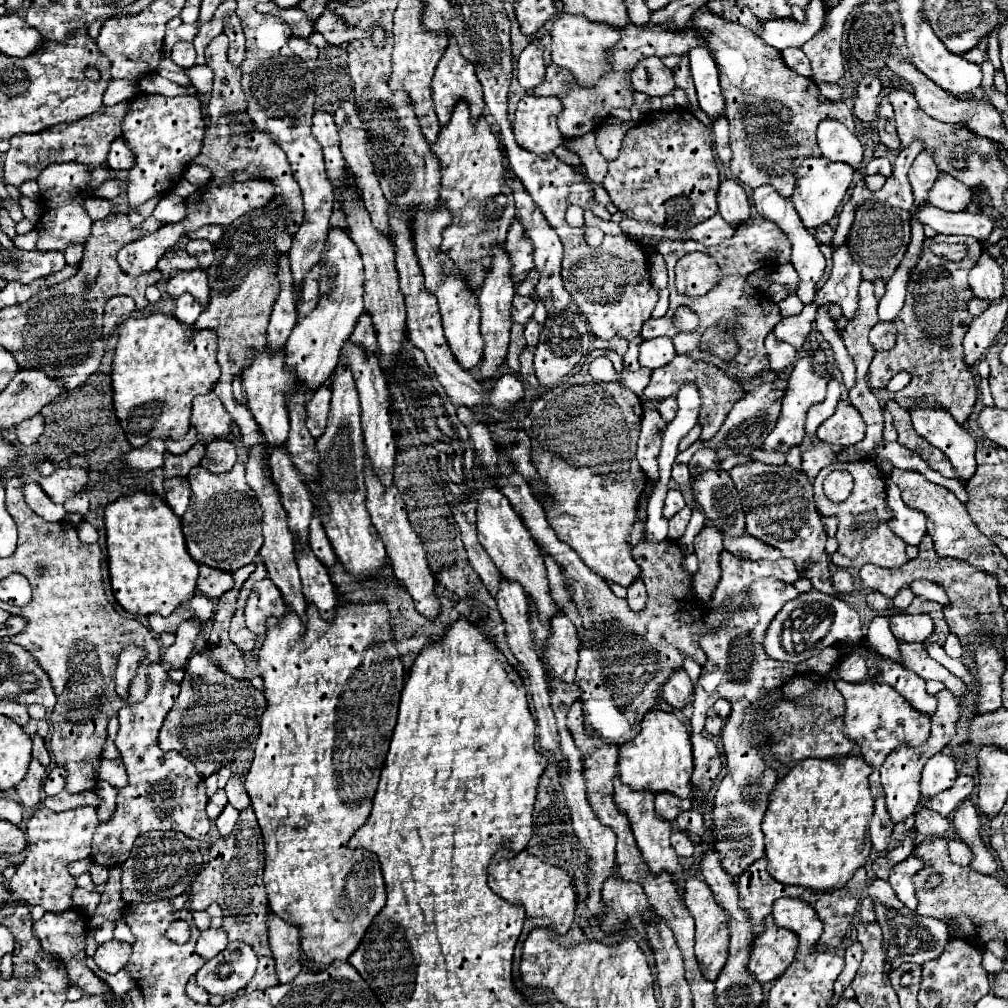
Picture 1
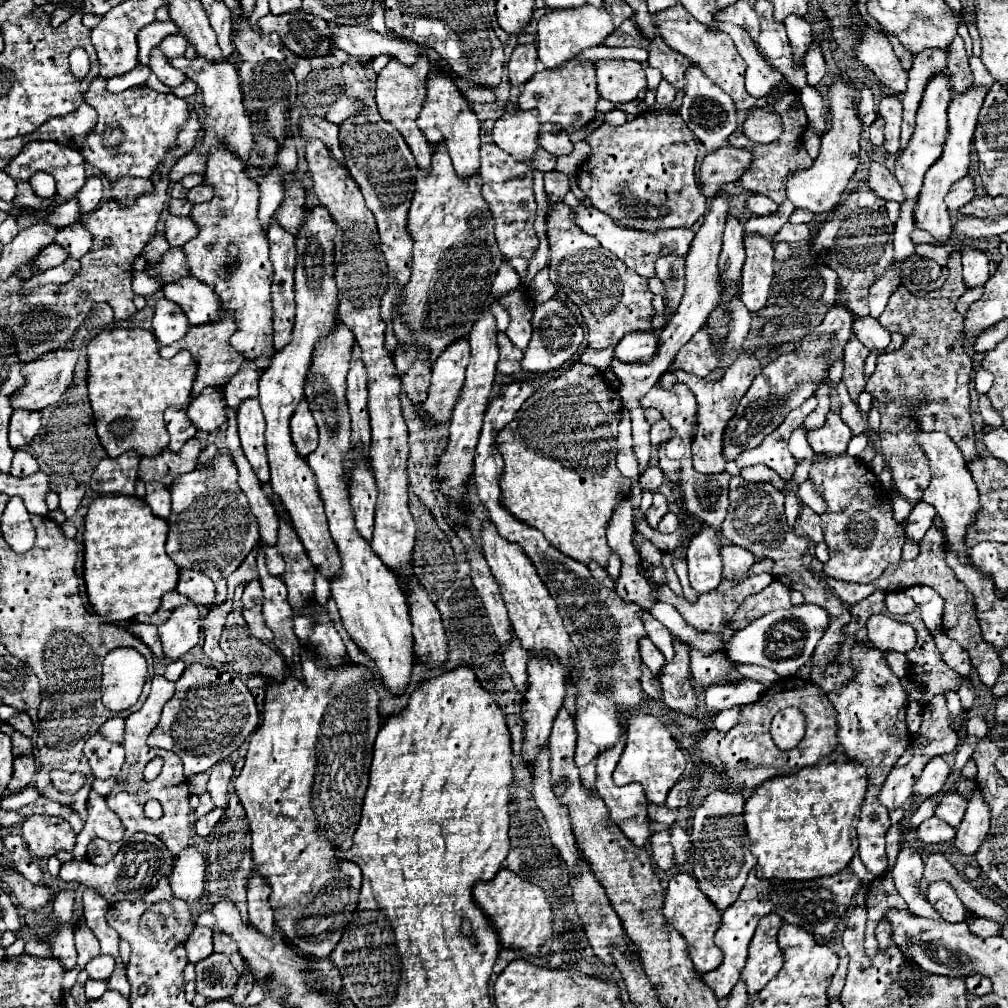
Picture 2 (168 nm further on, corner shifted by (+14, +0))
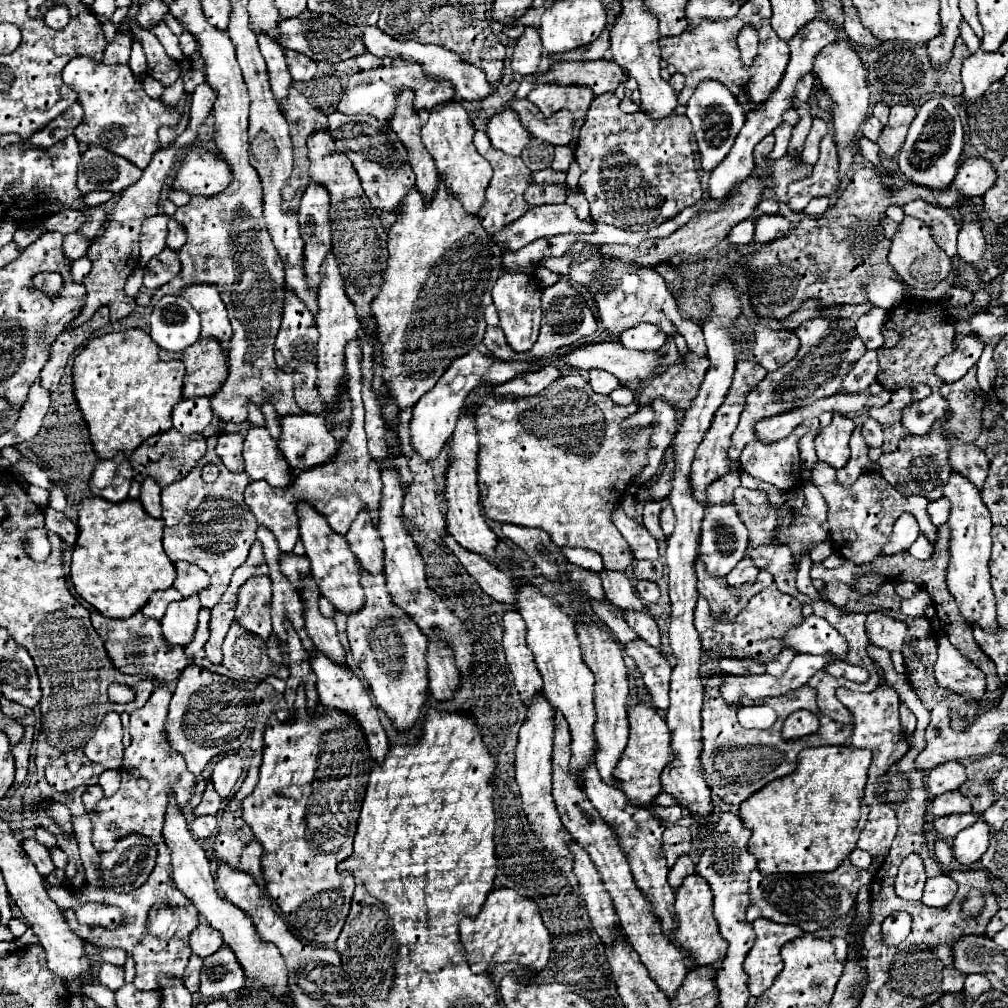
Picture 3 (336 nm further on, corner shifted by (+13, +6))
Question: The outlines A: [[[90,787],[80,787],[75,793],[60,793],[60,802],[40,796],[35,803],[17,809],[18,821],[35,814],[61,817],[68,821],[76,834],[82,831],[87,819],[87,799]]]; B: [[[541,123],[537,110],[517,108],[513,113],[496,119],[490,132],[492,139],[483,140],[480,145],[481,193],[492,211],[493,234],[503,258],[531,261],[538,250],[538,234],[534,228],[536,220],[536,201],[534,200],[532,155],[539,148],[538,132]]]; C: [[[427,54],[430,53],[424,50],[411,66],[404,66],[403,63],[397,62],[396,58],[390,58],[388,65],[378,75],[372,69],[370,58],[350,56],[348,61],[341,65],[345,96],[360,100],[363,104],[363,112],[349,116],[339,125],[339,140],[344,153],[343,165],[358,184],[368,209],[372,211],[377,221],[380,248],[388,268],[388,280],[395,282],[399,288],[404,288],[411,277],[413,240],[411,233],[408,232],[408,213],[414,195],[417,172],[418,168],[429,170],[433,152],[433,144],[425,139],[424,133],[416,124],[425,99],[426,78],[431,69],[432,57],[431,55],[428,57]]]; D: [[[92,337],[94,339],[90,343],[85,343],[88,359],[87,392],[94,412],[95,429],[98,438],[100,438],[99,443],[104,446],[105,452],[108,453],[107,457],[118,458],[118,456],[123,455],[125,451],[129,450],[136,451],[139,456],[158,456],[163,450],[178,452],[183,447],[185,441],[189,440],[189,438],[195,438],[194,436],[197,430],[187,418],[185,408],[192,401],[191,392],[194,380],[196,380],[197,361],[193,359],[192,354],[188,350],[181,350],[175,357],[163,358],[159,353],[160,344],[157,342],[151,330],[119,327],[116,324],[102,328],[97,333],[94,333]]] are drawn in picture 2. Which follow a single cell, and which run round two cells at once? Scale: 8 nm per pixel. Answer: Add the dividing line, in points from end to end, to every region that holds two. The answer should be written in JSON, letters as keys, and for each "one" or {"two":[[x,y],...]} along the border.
{"A":{"two":[[58,802],[71,806],[84,820]]},"B":{"two":[[490,140],[510,155],[530,168]]},"C":{"two":[[377,75],[374,85],[377,112],[401,134],[419,167]]},"D":{"two":[[184,409],[170,407],[164,413],[165,429],[168,433],[167,449]]}}

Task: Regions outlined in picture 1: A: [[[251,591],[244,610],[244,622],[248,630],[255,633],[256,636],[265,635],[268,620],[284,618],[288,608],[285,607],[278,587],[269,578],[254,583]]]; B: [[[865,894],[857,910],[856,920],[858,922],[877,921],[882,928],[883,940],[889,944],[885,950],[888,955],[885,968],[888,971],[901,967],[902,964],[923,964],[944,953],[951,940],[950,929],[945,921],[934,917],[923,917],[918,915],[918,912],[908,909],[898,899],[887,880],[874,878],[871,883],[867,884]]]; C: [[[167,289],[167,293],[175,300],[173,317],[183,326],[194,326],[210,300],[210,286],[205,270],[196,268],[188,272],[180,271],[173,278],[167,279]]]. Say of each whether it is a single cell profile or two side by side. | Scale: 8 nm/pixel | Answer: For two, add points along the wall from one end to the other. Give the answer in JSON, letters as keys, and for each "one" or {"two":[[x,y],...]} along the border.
{"A":"one","B":{"two":[[866,895],[873,901],[875,918],[877,920]]},"C":{"two":[[175,300],[181,294],[189,293],[202,310]]}}

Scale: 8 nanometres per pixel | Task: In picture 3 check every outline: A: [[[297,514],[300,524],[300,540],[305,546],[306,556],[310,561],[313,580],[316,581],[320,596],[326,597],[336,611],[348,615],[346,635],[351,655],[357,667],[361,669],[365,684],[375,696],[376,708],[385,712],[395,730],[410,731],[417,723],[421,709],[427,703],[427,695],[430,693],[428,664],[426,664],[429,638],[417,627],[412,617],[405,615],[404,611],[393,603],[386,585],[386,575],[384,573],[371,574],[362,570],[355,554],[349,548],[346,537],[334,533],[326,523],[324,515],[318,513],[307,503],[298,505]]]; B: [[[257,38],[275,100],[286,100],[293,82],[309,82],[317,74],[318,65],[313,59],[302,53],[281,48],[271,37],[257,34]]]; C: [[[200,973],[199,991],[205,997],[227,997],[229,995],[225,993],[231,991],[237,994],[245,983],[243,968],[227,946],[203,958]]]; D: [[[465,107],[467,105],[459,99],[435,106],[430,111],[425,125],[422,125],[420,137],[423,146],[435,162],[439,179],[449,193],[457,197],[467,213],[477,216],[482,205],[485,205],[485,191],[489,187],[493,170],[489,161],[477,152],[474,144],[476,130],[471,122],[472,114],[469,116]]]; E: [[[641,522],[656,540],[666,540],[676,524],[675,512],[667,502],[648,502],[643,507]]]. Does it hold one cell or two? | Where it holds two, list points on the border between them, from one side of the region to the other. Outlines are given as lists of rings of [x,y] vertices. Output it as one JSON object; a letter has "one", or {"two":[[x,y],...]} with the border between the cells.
{"A":{"two":[[362,570],[359,581],[364,592],[364,604],[356,612],[347,614]]},"B":{"two":[[285,50],[285,62],[293,81]]},"C":"one","D":"one","E":{"two":[[665,502],[659,513],[659,525],[665,538]]}}

